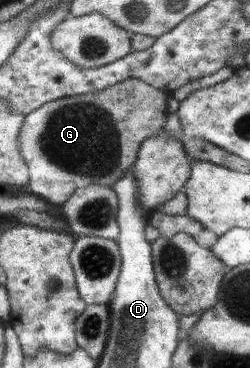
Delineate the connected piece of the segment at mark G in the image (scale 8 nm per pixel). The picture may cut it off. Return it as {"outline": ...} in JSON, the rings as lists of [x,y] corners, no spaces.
{"outline":[[[132,78],[103,92],[70,96],[34,110],[27,117],[26,127],[21,135],[23,154],[31,167],[28,188],[56,208],[61,208],[79,189],[86,186],[104,184],[115,187],[115,183],[124,174],[134,171],[142,143],[153,135],[162,133],[168,116],[168,97],[165,91]]]}

